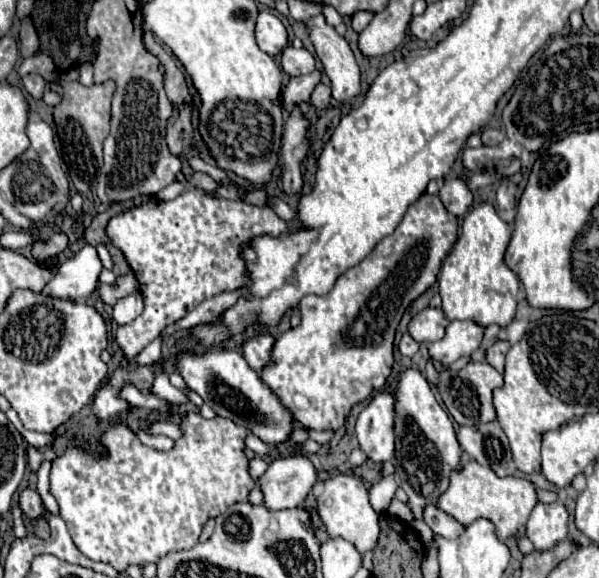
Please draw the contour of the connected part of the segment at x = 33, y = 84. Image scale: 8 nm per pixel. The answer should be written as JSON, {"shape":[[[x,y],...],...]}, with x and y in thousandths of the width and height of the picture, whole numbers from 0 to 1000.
{"shape":[[[42,130],[38,133],[38,147],[42,147],[42,154],[48,157],[48,164],[55,164],[58,171],[65,171],[65,168],[72,168],[72,157],[75,157],[75,137],[72,133],[65,133],[65,130]]]}

